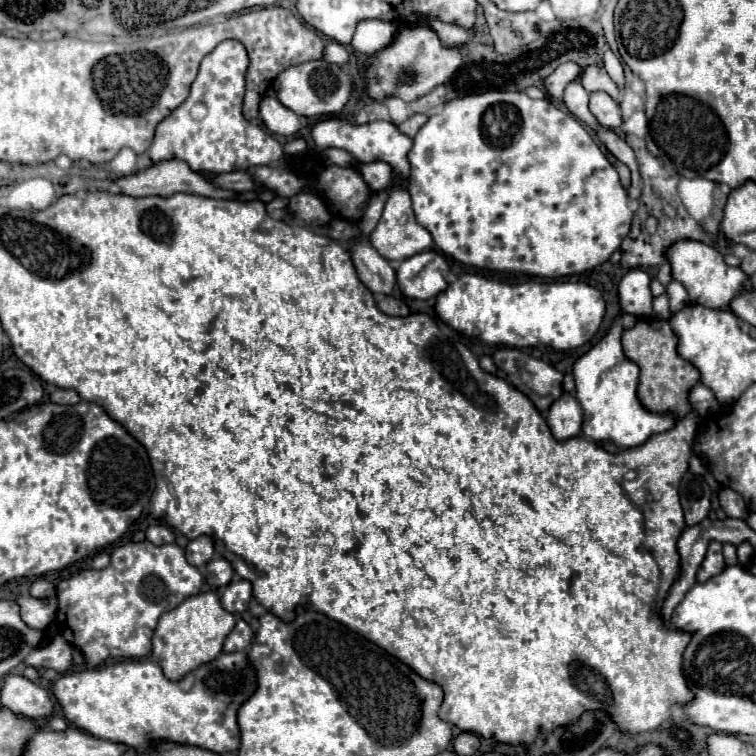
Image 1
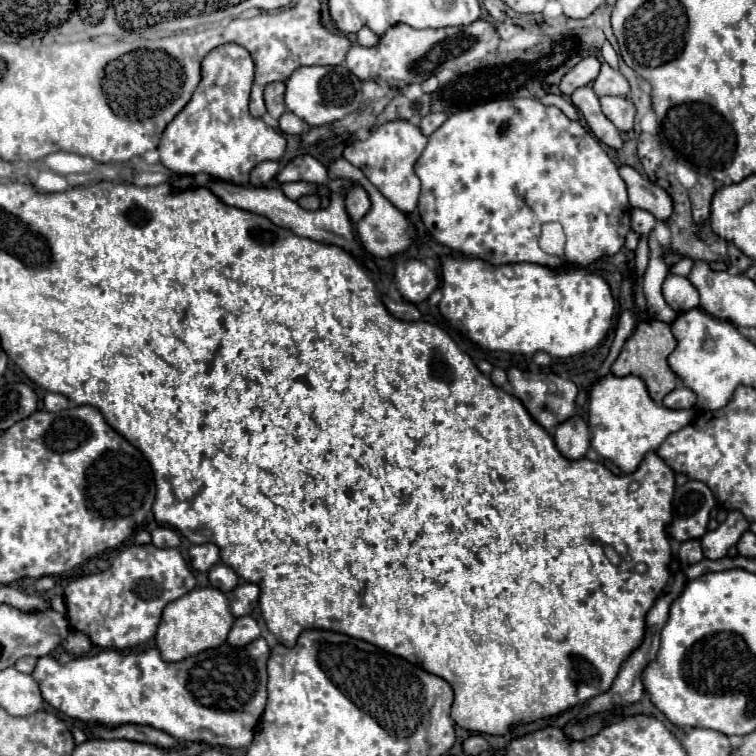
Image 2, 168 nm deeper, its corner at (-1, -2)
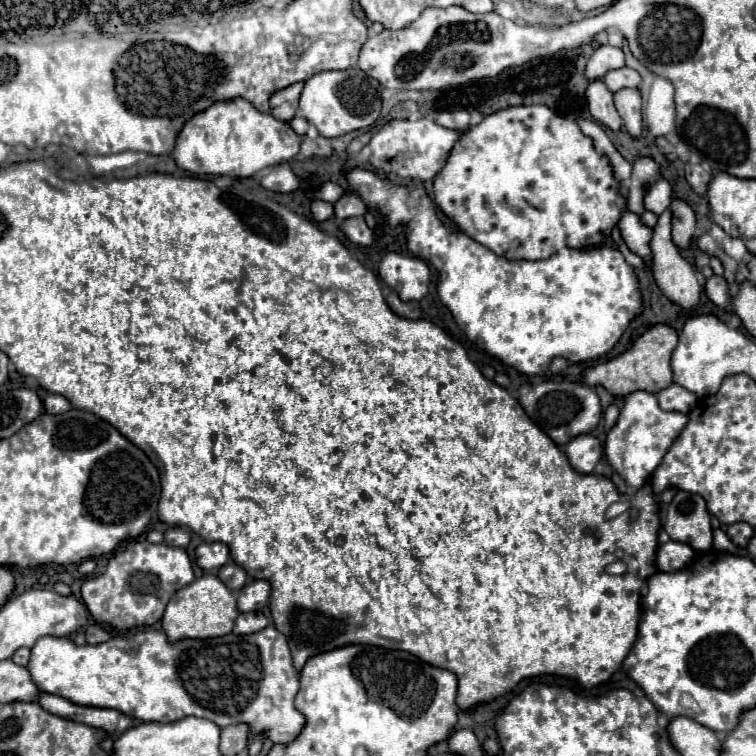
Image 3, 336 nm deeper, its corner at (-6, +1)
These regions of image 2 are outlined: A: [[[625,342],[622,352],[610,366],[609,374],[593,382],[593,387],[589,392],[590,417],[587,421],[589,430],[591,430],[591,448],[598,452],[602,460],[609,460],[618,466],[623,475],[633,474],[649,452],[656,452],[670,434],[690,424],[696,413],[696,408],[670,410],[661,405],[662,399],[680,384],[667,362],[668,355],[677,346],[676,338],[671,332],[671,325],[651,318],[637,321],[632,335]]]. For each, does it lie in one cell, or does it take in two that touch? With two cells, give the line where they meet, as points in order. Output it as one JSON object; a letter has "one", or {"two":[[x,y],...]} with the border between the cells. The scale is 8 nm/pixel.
{"A":{"two":[[609,373],[619,377],[630,374],[635,375],[645,385],[649,395],[660,404]]}}

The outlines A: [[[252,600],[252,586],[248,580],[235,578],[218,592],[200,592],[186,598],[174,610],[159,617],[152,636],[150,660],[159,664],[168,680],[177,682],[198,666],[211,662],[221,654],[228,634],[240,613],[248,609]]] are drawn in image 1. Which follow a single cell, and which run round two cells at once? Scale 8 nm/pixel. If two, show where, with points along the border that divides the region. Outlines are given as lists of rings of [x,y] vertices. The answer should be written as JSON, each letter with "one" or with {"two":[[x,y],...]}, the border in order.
{"A":{"two":[[219,593],[220,604],[238,616]]}}

